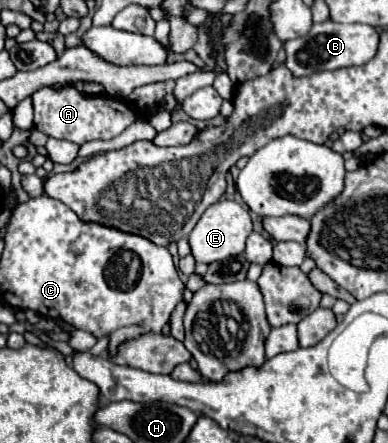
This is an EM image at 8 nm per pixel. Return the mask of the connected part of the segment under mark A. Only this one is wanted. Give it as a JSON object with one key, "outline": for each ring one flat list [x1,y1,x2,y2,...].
{"outline":[[65,85,61,89,37,89,31,95,31,101,35,111,35,127,39,131,55,139,73,141,77,145,83,145,93,139,113,139,137,121,137,113,131,109,131,103,107,95,83,95,71,85]]}

